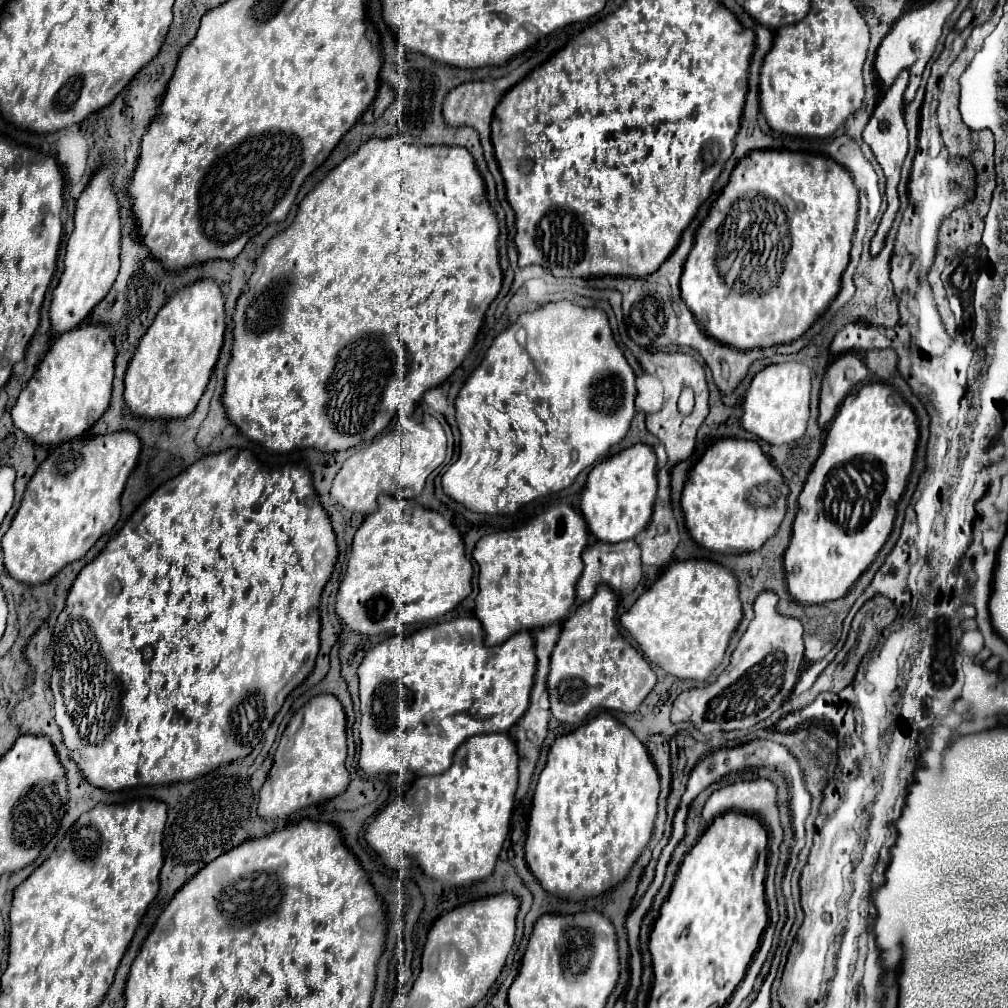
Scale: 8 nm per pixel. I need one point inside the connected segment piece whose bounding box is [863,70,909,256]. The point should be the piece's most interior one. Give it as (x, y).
(886, 133)

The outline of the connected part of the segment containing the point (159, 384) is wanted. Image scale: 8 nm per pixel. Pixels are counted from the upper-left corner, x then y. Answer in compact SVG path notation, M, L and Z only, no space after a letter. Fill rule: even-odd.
M197 280L177 290L157 312L125 374L125 402L143 418L185 418L205 392L225 332L225 298L217 282Z

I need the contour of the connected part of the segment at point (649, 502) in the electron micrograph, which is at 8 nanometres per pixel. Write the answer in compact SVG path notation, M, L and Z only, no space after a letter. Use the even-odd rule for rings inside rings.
M635 444L603 462L599 462L587 476L585 494L581 498L581 514L589 530L609 544L633 540L653 514L657 494L657 456L651 446Z

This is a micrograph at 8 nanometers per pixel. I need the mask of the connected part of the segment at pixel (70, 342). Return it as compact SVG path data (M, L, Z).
M105 322L81 324L59 334L27 386L21 390L11 410L13 424L35 444L57 446L81 436L109 406L115 358L117 348L113 342L113 326Z

